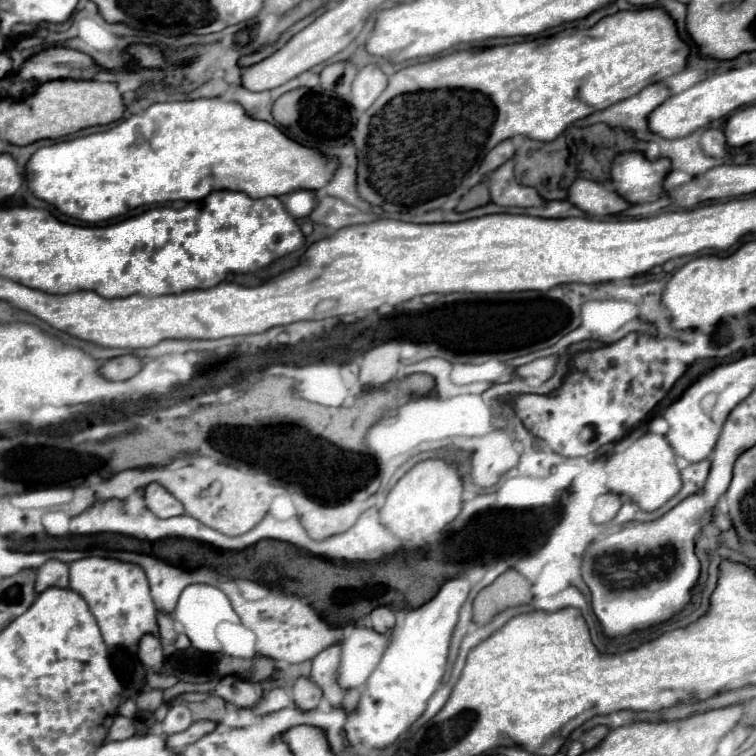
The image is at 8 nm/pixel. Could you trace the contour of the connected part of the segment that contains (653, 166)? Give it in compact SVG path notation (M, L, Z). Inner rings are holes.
M622 153L616 157L612 167L612 185L618 195L626 197L632 205L648 203L662 197L662 181L668 167L668 159L650 161L640 153ZM640 195L646 199L640 199Z

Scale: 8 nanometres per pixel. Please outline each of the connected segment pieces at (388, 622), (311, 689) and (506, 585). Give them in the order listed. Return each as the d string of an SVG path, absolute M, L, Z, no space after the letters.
M376 607L370 615L368 615L368 623L374 631L378 633L386 633L394 627L394 611L390 607Z
M298 677L290 689L290 695L296 707L308 711L318 707L322 699L322 689L318 689L318 685L314 685L314 681L310 681L308 677Z
M508 569L476 595L474 621L478 625L484 625L492 619L492 615L504 611L506 607L516 607L530 601L532 593L526 577L522 577L516 569Z

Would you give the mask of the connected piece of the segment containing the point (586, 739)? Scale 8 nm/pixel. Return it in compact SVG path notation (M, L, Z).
M598 725L598 727L594 727L594 729L590 729L590 731L586 731L584 733L584 737L582 737L582 743L584 743L584 749L592 749L592 747L596 747L606 735L608 735L608 727L604 727L604 725Z

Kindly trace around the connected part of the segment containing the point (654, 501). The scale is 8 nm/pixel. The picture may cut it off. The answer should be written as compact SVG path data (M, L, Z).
M646 433L642 437L633 439L629 437L627 436L618 442L612 443L615 444L618 451L624 453L614 453L606 461L606 473L608 473L606 487L612 493L630 497L644 511L656 511L668 499L672 499L682 487L680 473L678 473L678 467L676 467L676 453L674 453L674 449L670 447L670 443L666 441L664 435Z

